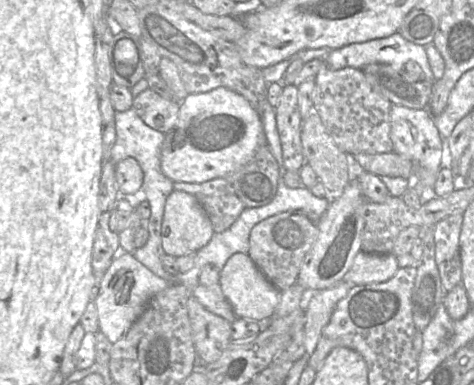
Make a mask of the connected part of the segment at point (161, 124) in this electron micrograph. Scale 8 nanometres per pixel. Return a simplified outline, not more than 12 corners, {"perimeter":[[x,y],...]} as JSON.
{"perimeter":[[152,89],[134,97],[131,109],[151,128],[169,132],[181,101]]}

